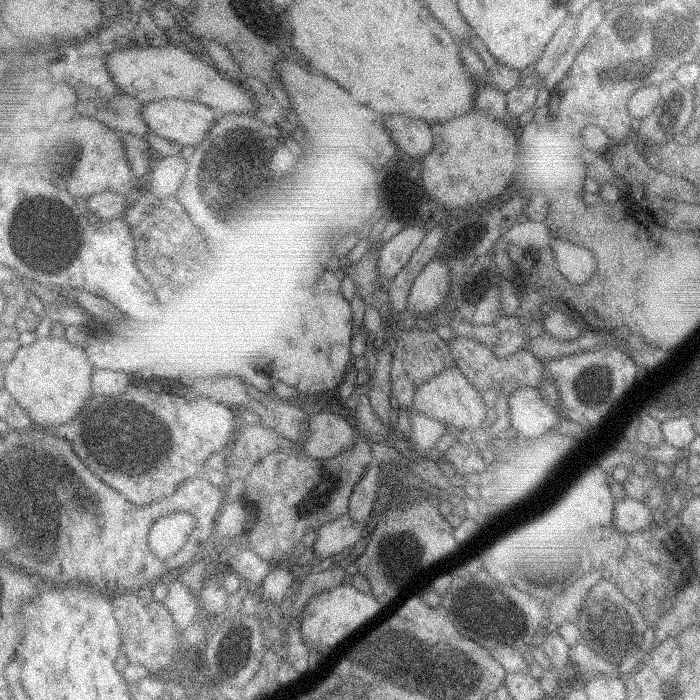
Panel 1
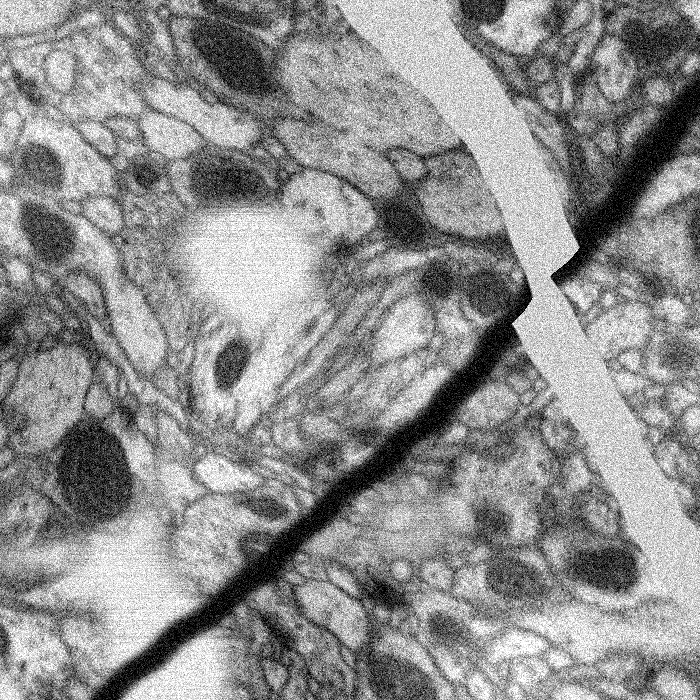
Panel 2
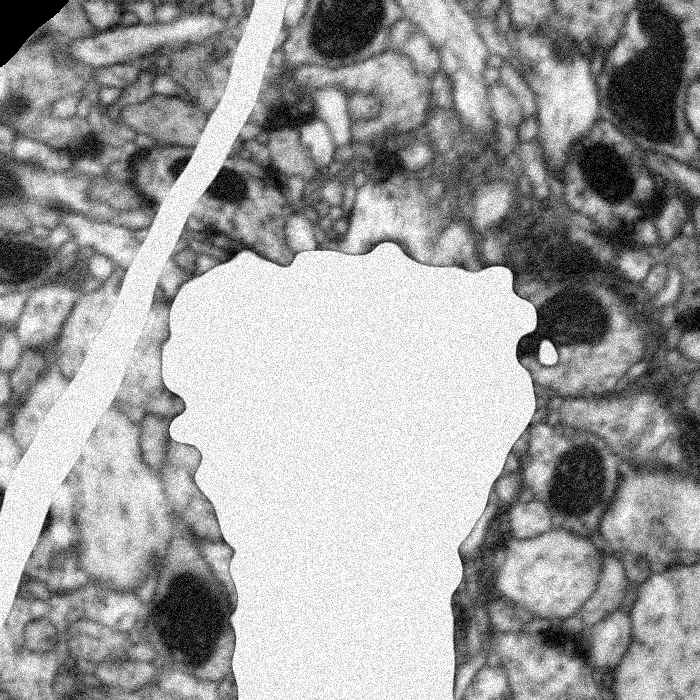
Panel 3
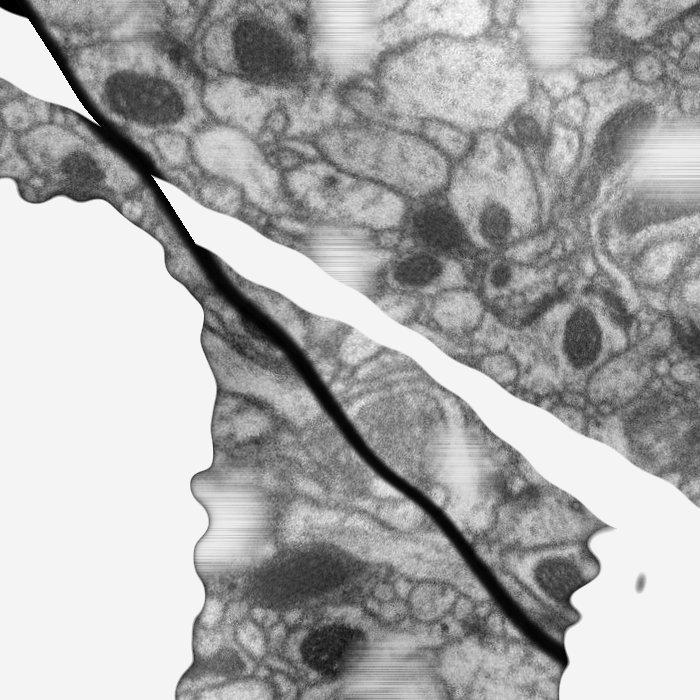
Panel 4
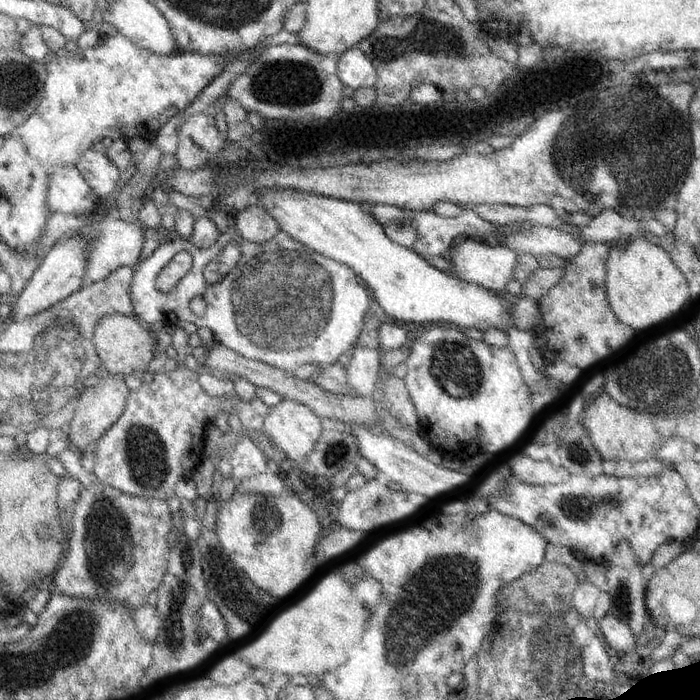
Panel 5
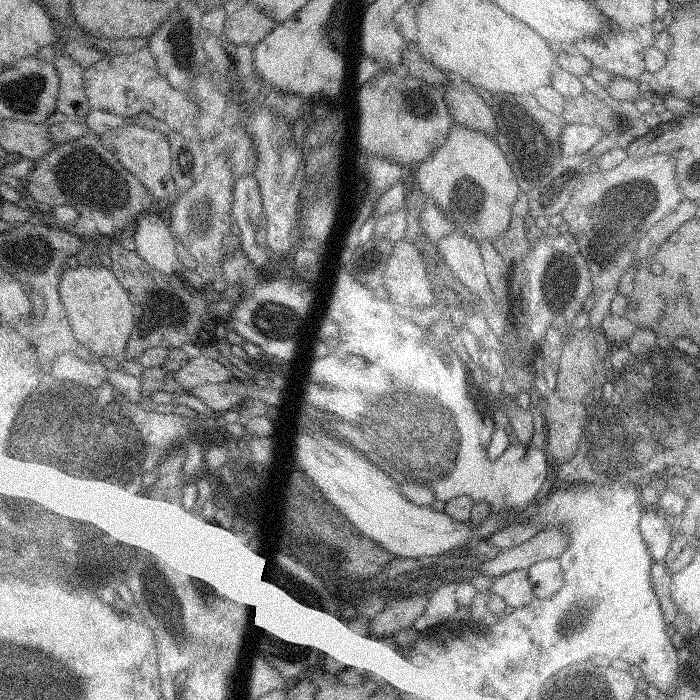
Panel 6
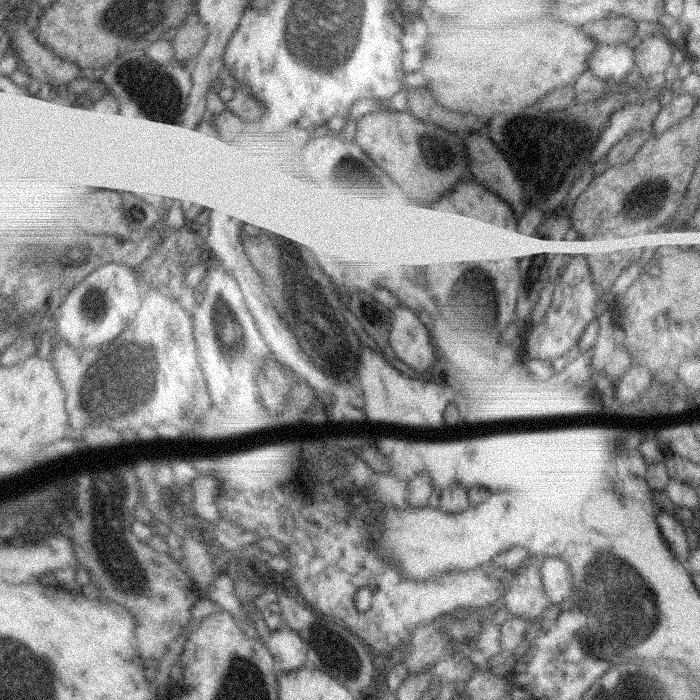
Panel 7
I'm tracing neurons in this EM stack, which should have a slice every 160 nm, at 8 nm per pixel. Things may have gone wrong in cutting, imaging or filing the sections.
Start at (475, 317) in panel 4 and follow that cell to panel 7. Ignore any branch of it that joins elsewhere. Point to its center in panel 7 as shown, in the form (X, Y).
(412, 343)

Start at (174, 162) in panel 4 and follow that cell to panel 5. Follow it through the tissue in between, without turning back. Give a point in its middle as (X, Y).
(532, 472)

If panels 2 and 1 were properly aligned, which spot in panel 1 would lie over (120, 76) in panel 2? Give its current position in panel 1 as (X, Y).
(163, 70)

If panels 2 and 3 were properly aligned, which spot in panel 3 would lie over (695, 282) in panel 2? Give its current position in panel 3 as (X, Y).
(79, 98)

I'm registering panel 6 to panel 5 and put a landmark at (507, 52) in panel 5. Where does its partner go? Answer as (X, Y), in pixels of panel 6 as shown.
(139, 612)

